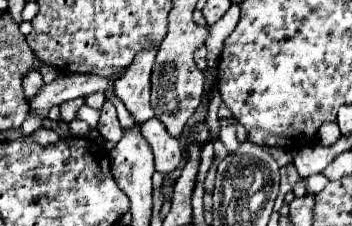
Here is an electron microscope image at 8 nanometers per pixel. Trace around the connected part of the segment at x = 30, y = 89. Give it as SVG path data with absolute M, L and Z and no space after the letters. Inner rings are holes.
M30 71L30 73L24 77L24 81L22 81L22 87L24 87L24 95L26 95L26 99L32 101L32 99L38 95L38 91L40 91L42 85L44 85L44 83L42 83L42 77L38 75L38 71Z

